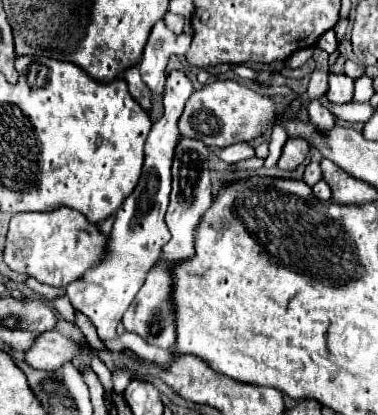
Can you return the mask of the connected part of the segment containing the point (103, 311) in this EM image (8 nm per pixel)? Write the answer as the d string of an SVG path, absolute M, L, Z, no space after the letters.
M172 71L168 75L166 89L164 89L164 115L160 121L152 125L152 131L148 133L148 139L144 145L142 177L134 193L122 203L122 207L114 215L114 225L112 225L112 231L108 233L106 255L96 267L86 271L74 283L66 285L66 295L70 303L94 323L102 339L116 337L116 325L120 323L124 311L130 307L140 287L144 285L144 279L148 271L154 267L154 263L158 261L162 247L170 239L170 231L164 223L164 213L168 207L168 195L172 187L171 167L174 152L180 141L178 120L182 115L182 107L186 99L192 93L194 93L194 87L182 71Z

